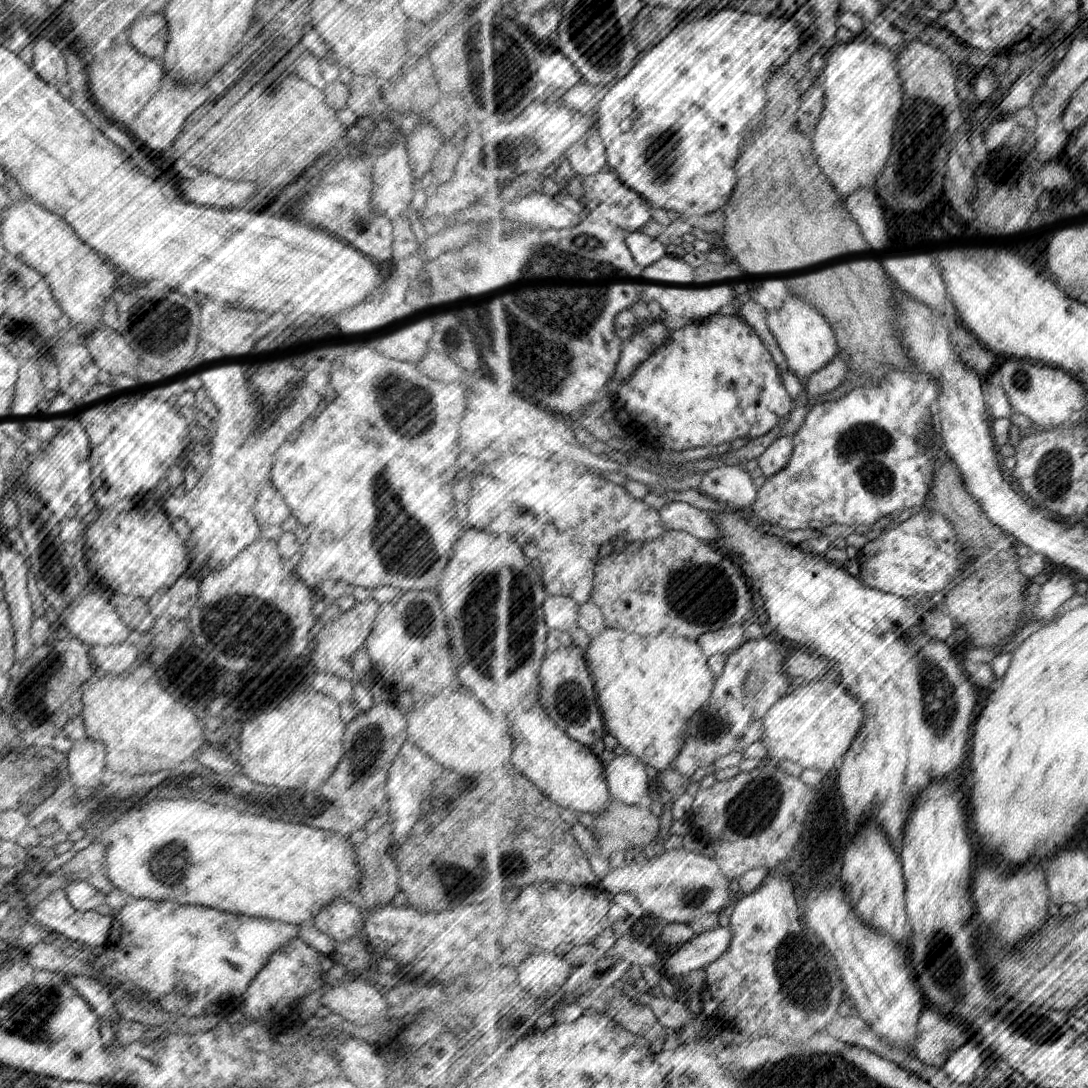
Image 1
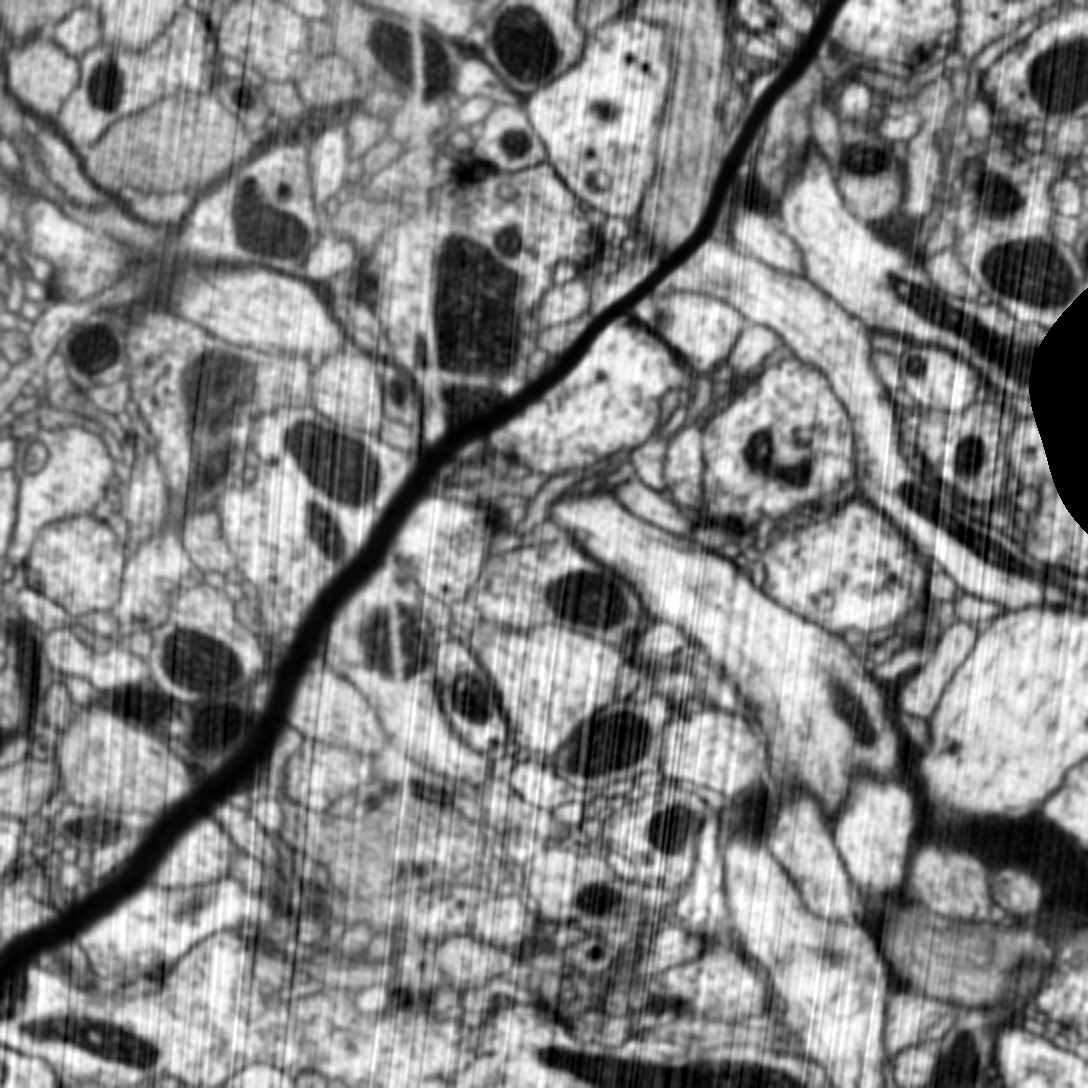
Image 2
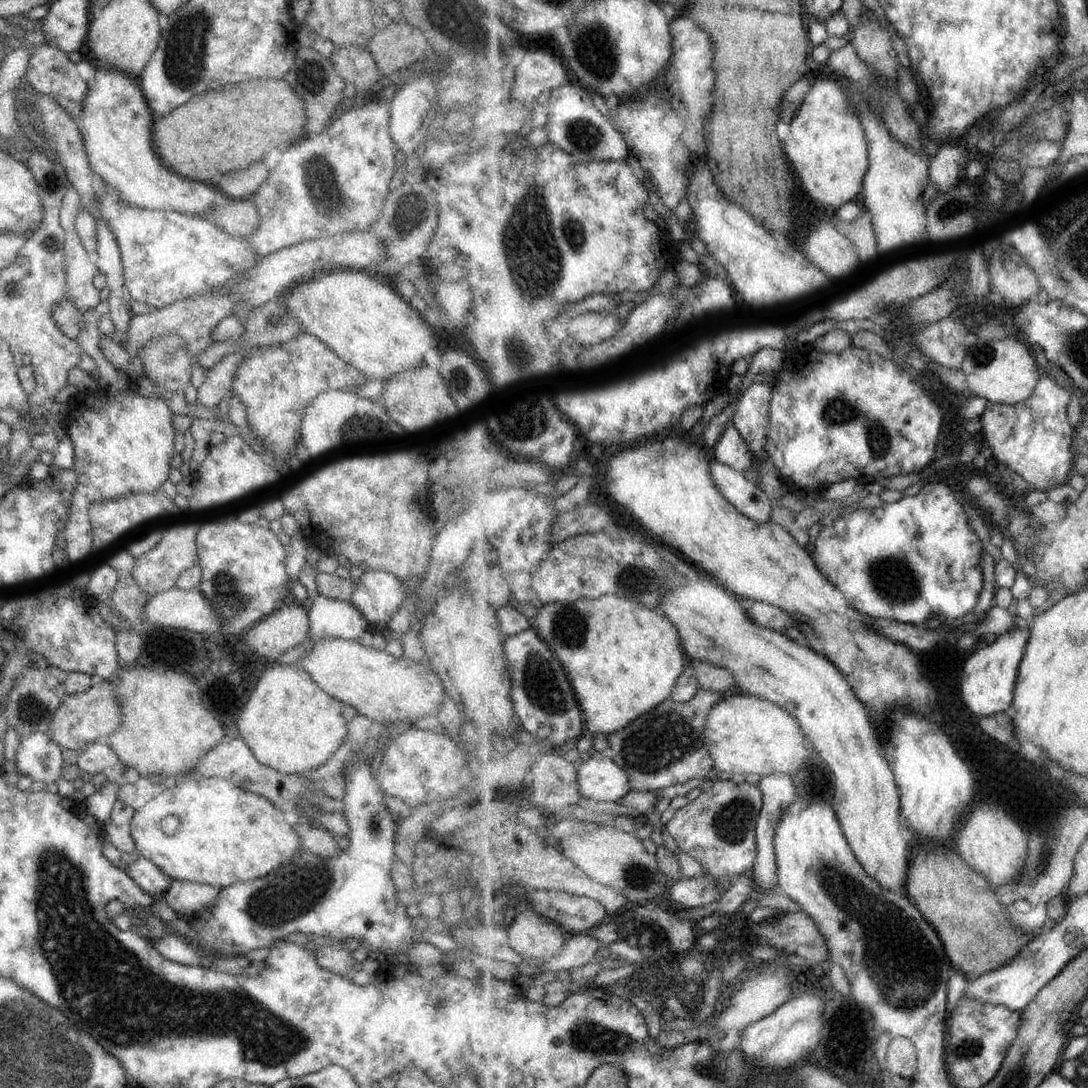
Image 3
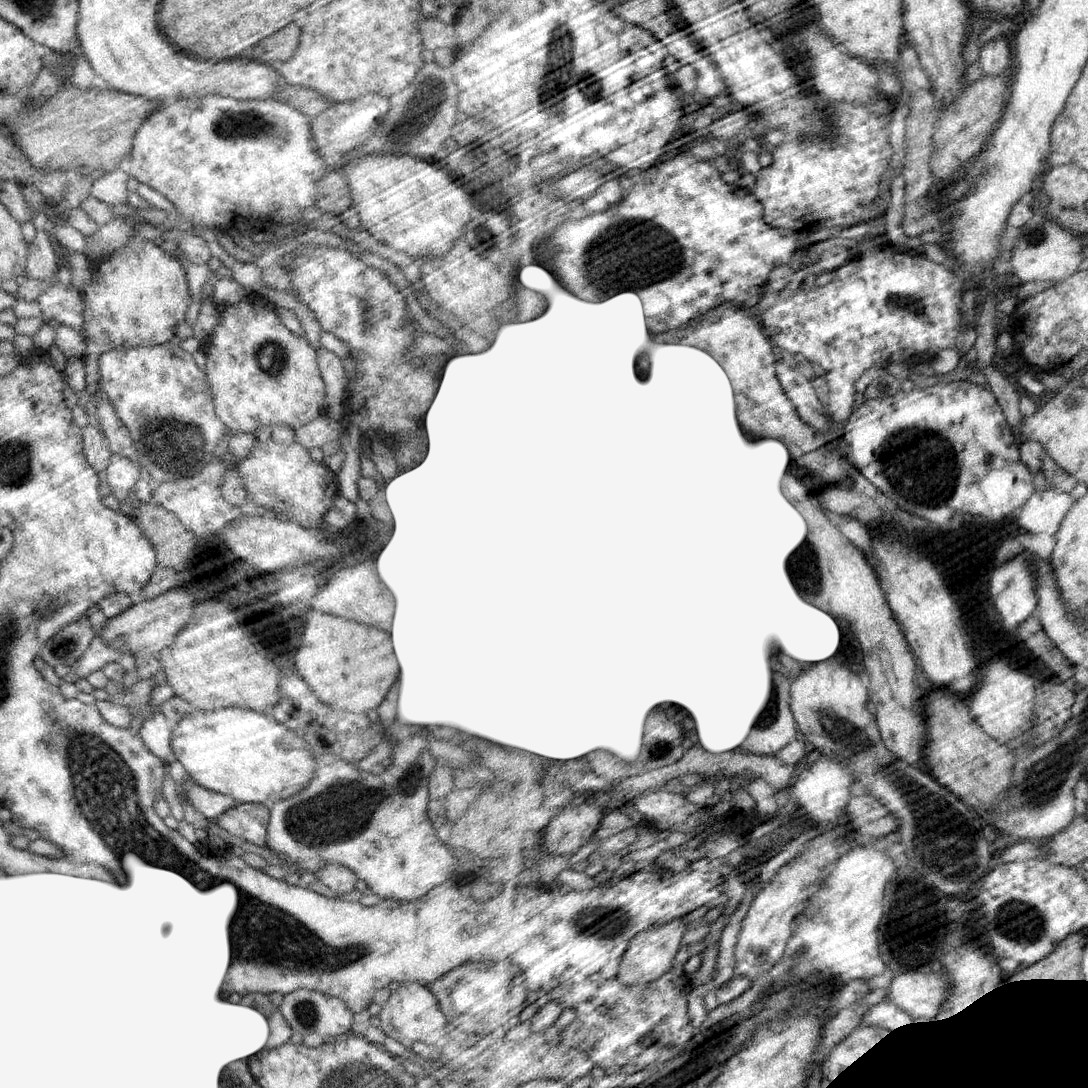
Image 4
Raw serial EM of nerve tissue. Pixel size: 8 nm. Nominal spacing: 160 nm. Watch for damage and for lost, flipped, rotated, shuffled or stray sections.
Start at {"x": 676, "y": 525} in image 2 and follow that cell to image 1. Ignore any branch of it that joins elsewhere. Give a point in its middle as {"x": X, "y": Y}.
{"x": 730, "y": 485}

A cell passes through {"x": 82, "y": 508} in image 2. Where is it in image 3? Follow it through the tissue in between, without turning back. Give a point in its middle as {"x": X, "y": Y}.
{"x": 121, "y": 444}

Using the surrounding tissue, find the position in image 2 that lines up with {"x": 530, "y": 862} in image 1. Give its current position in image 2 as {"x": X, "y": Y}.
{"x": 444, "y": 856}

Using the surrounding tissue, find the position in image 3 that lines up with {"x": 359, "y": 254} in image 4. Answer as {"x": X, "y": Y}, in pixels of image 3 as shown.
{"x": 335, "y": 391}

